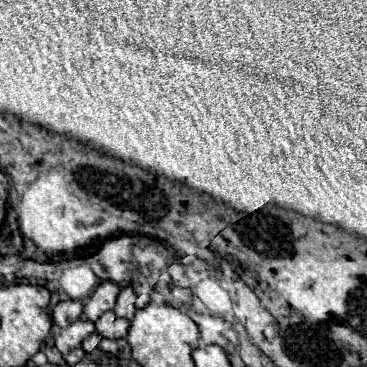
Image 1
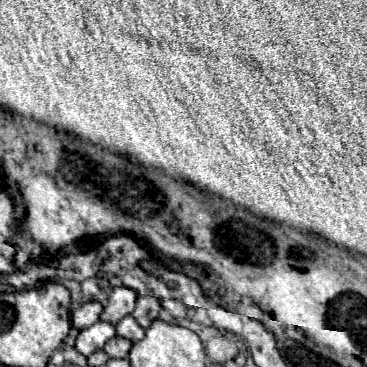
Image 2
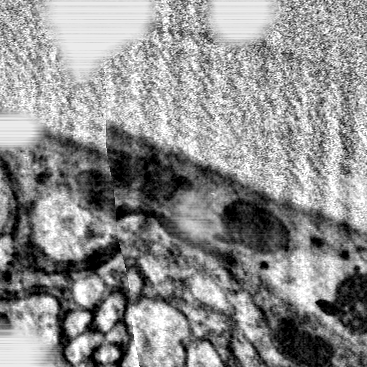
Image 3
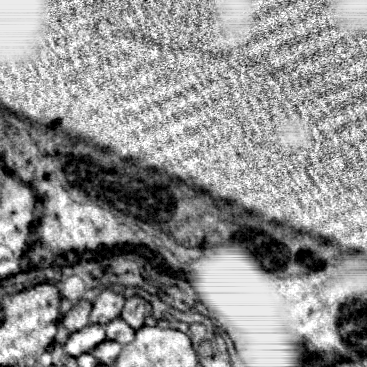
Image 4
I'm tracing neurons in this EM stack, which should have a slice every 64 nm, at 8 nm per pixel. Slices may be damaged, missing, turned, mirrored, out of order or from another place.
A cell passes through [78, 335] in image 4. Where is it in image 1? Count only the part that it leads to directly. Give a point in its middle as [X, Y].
[67, 340]

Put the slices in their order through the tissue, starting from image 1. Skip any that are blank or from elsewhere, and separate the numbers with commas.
1, 3, 2, 4

